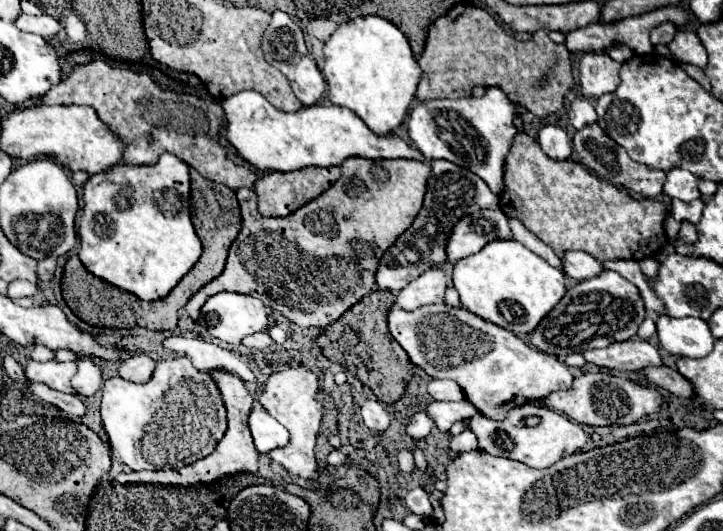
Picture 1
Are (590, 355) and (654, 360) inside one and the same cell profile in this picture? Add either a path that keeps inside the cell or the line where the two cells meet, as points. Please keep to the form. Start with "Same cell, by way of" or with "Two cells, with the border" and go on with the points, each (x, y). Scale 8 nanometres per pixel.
Same cell, by way of (596, 358), (619, 359)

